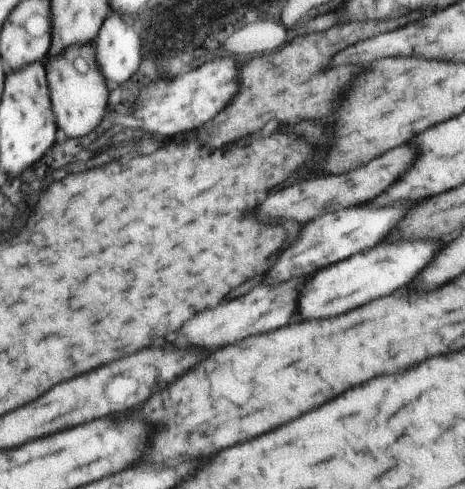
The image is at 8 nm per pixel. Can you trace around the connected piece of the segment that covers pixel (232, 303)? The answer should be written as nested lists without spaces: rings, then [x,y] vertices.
[[[309,276],[291,278],[291,280],[279,282],[279,284],[259,284],[239,298],[223,300],[221,304],[217,304],[217,308],[213,308],[209,312],[201,312],[201,316],[193,316],[193,320],[189,320],[189,324],[185,324],[185,328],[181,328],[181,332],[177,334],[175,344],[177,346],[185,344],[185,346],[215,348],[215,346],[239,342],[241,338],[251,336],[251,334],[263,334],[263,332],[275,330],[279,326],[285,326],[289,322],[295,322],[295,320],[299,320],[299,316],[295,312],[297,292],[301,292],[299,286],[307,278]]]

